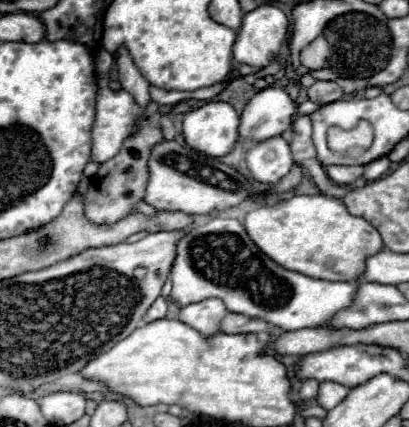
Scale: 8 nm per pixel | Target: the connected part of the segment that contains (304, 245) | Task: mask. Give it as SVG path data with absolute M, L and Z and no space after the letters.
M324 194L292 196L274 206L258 206L246 214L244 228L250 240L278 266L322 280L358 280L362 258L382 246L374 226L364 218L348 214L342 202Z

